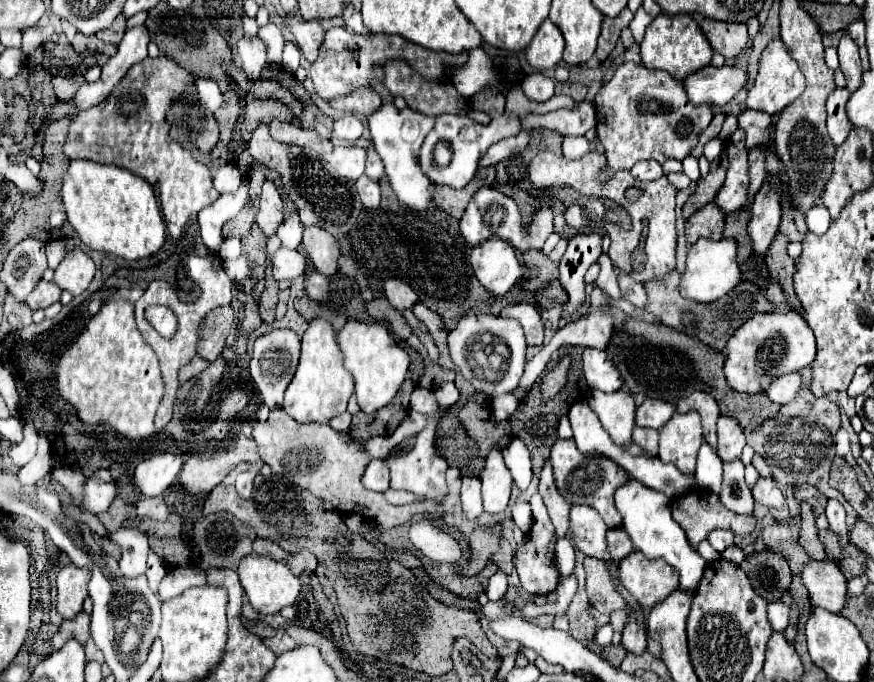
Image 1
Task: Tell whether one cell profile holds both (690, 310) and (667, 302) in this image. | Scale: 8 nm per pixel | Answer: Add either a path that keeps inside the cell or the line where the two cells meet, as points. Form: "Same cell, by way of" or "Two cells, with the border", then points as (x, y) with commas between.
Same cell, by way of (679, 302)

